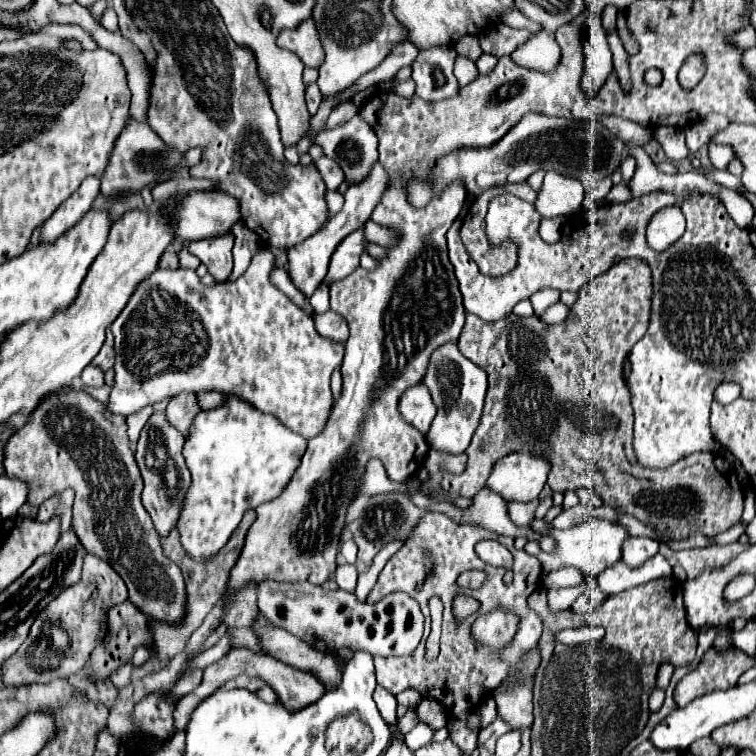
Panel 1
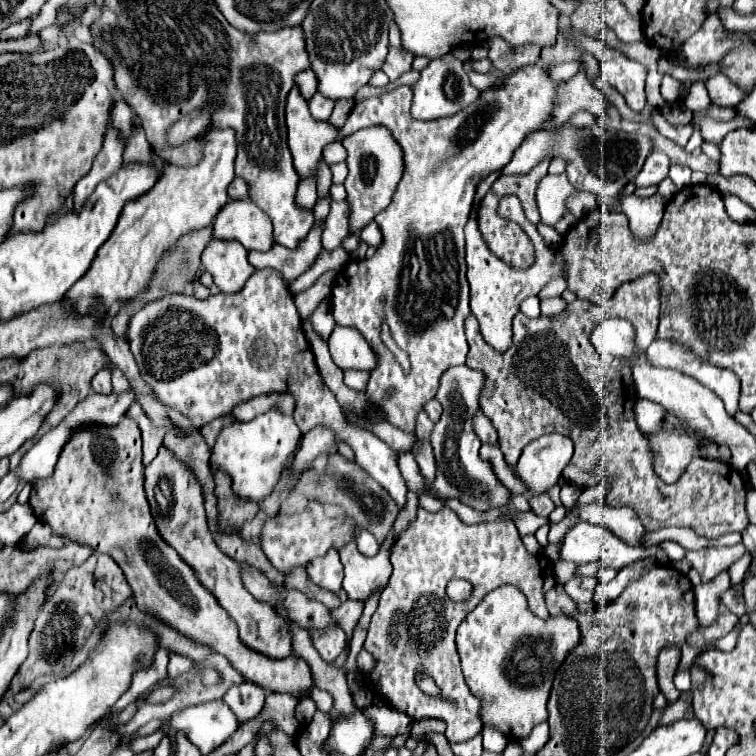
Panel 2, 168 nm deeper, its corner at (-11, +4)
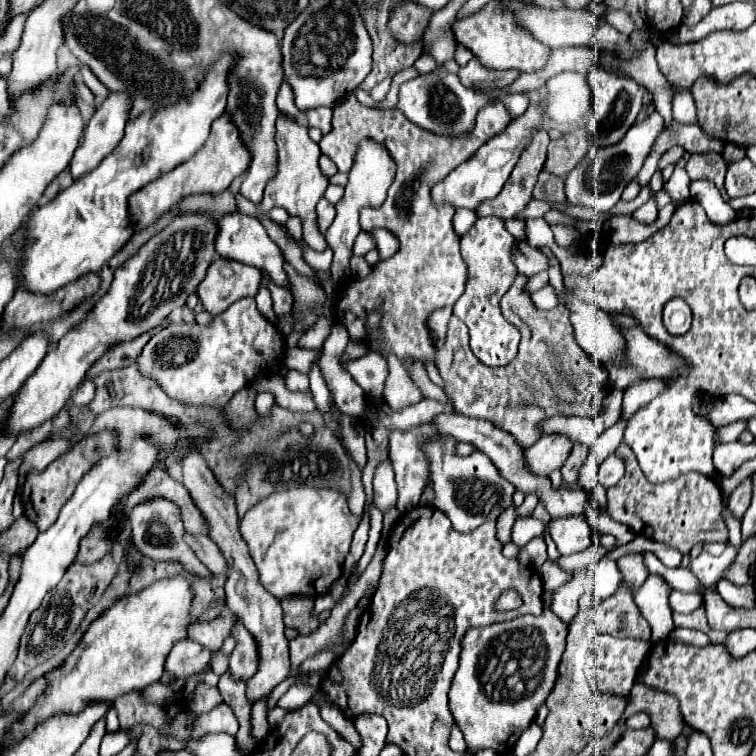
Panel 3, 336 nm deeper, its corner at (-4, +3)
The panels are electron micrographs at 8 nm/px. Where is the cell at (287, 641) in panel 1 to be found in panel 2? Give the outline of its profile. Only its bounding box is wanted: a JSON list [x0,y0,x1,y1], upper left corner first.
[144,448,292,660]

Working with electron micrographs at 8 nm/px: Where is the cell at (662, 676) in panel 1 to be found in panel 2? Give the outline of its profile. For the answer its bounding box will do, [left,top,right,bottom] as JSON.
[656,646,680,704]

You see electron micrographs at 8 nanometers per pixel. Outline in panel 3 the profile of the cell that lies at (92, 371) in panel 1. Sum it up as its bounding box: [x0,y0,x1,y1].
[71,379,95,407]

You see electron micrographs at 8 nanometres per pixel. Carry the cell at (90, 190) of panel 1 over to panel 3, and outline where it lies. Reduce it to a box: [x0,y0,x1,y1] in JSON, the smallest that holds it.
[71,93,131,179]

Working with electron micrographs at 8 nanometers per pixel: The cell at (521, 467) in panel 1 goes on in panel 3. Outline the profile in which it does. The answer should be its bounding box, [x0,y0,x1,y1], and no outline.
[523,435,571,477]

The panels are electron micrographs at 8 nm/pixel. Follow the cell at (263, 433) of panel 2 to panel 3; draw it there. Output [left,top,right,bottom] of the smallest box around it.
[255,392,275,419]

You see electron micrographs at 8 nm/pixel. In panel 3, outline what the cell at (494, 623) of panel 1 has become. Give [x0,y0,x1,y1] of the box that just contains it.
[449,609,567,755]

